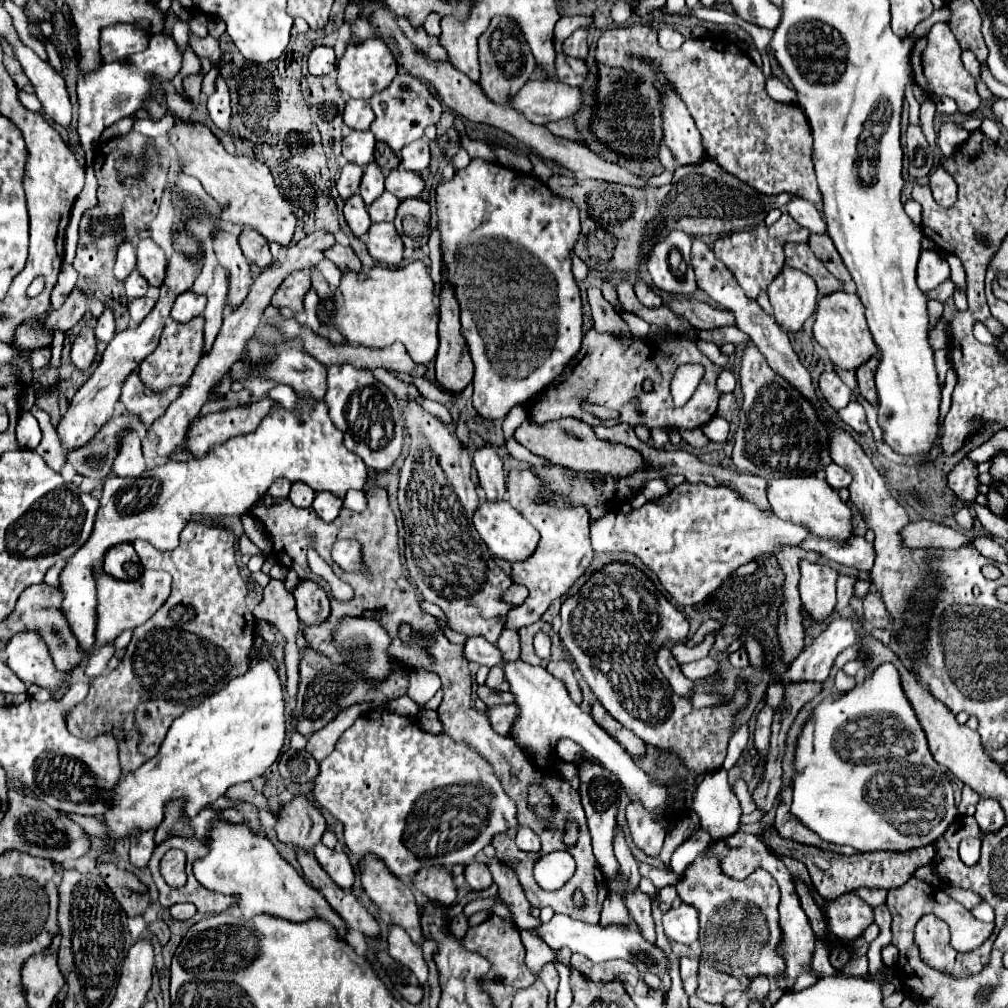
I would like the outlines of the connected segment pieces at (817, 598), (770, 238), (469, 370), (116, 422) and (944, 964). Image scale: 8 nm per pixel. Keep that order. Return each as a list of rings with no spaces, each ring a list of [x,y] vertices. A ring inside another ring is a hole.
[[[801,563],[799,593],[803,611],[813,623],[823,623],[835,613],[835,581],[837,571],[827,565]]]
[[[781,215],[781,219],[777,223],[773,223],[771,227],[759,225],[749,231],[737,231],[737,233],[719,237],[713,245],[715,257],[727,265],[727,269],[733,273],[735,281],[741,285],[741,289],[745,291],[745,295],[749,299],[757,299],[757,295],[761,291],[765,291],[771,285],[771,281],[781,273],[783,259],[785,259],[783,245],[787,241],[785,227],[791,227],[791,241],[793,243],[807,243],[809,241],[809,231],[805,227],[797,225],[793,219],[791,221],[785,221],[785,219],[791,219],[791,217]],[[775,235],[779,235],[779,237],[775,237]]]
[[[443,281],[441,291],[441,319],[439,319],[439,349],[435,359],[437,383],[451,391],[461,393],[465,383],[473,379],[473,361],[469,357],[465,339],[461,335],[459,305],[451,287]]]
[[[121,415],[113,417],[105,423],[105,427],[81,449],[69,451],[67,461],[73,463],[79,475],[91,479],[107,479],[113,467],[113,459],[117,455],[115,435],[125,427],[139,427],[139,419],[135,415]]]
[[[921,917],[915,925],[915,941],[921,949],[921,957],[935,969],[943,969],[955,977],[981,971],[989,957],[991,937],[969,953],[959,953],[950,944],[950,932],[947,923],[937,917]]]

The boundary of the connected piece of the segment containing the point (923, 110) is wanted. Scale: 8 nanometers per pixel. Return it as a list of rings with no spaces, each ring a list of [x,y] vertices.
[[[926,99],[920,106],[920,127],[926,136],[929,146],[936,145],[937,135],[933,124],[935,112],[936,106],[929,99]]]

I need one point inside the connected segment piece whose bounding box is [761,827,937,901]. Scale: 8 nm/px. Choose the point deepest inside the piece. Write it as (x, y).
(833, 875)

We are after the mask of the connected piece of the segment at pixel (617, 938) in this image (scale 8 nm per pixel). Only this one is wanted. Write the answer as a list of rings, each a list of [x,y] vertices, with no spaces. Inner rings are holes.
[[[555,915],[549,923],[541,923],[537,929],[533,929],[535,935],[553,949],[555,953],[559,953],[561,949],[569,949],[571,953],[579,953],[585,955],[587,959],[591,959],[593,963],[603,963],[609,959],[625,959],[633,965],[637,965],[637,969],[641,973],[655,973],[655,975],[665,975],[667,973],[667,959],[661,953],[661,949],[657,949],[655,945],[647,943],[635,929],[629,929],[625,925],[609,925],[609,927],[601,927],[601,925],[589,925],[577,919],[571,919],[567,915]]]

